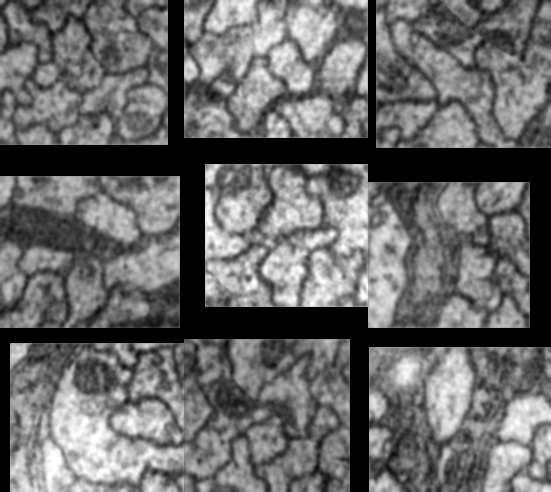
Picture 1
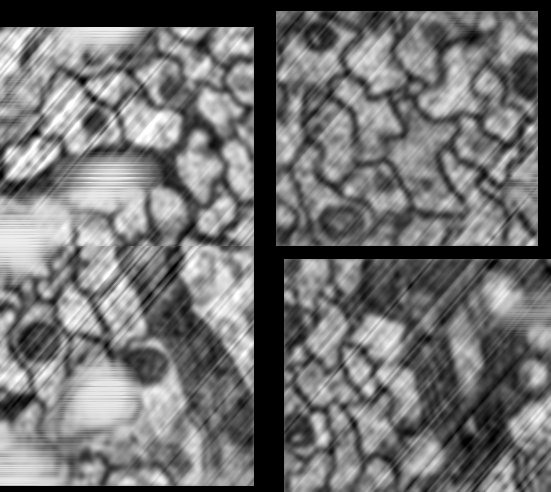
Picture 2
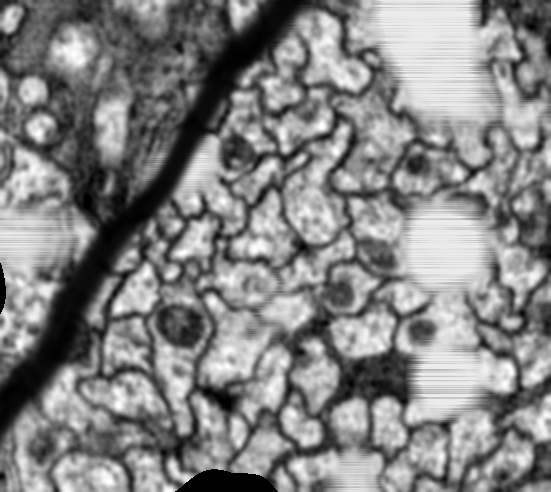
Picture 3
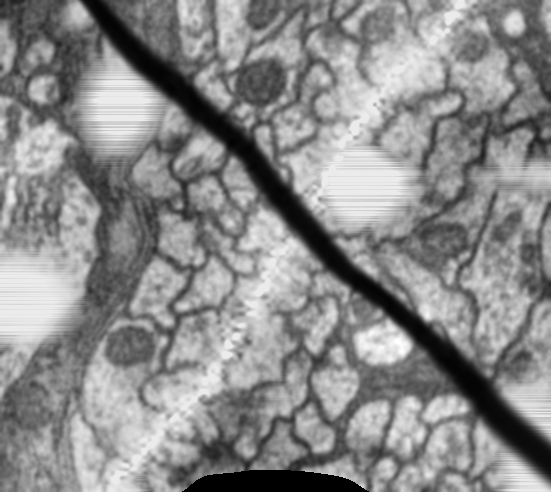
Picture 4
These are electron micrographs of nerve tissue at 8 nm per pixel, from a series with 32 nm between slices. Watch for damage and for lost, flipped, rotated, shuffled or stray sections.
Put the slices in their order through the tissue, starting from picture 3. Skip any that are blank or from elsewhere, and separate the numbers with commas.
3, 2, 4, 1

